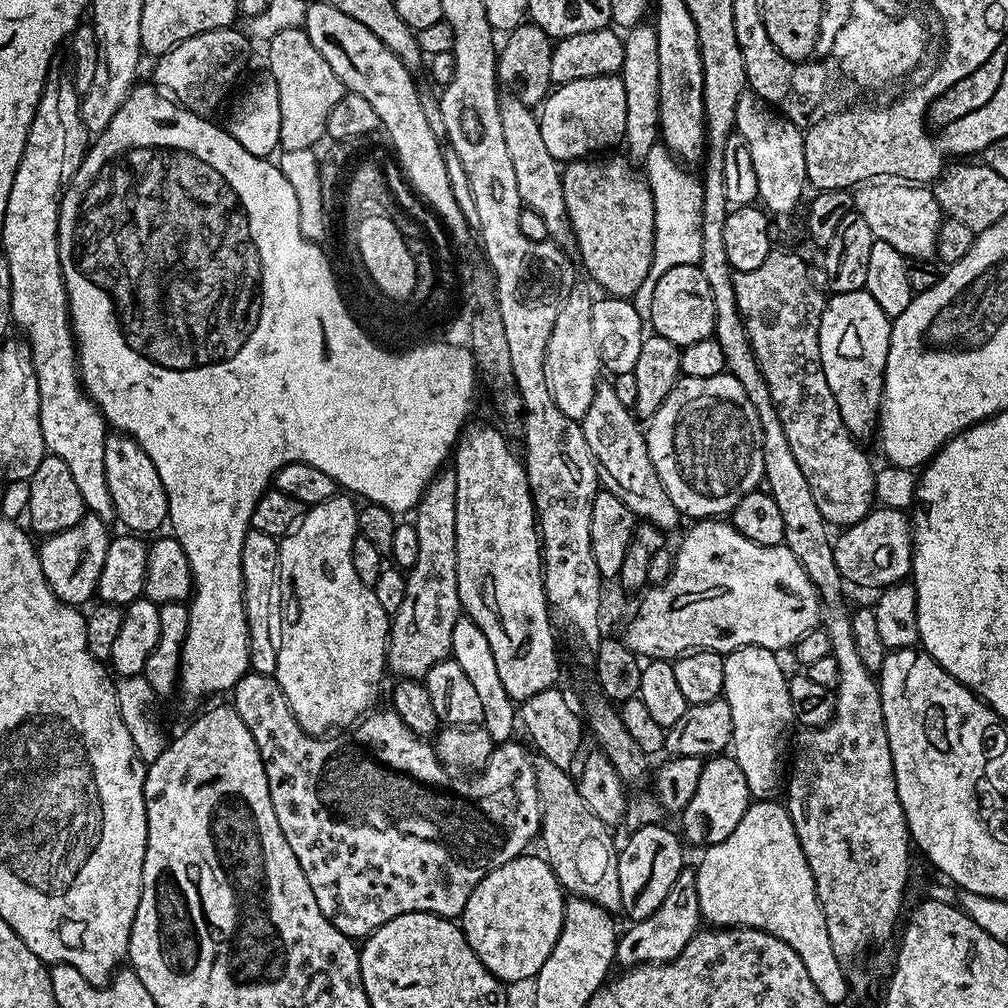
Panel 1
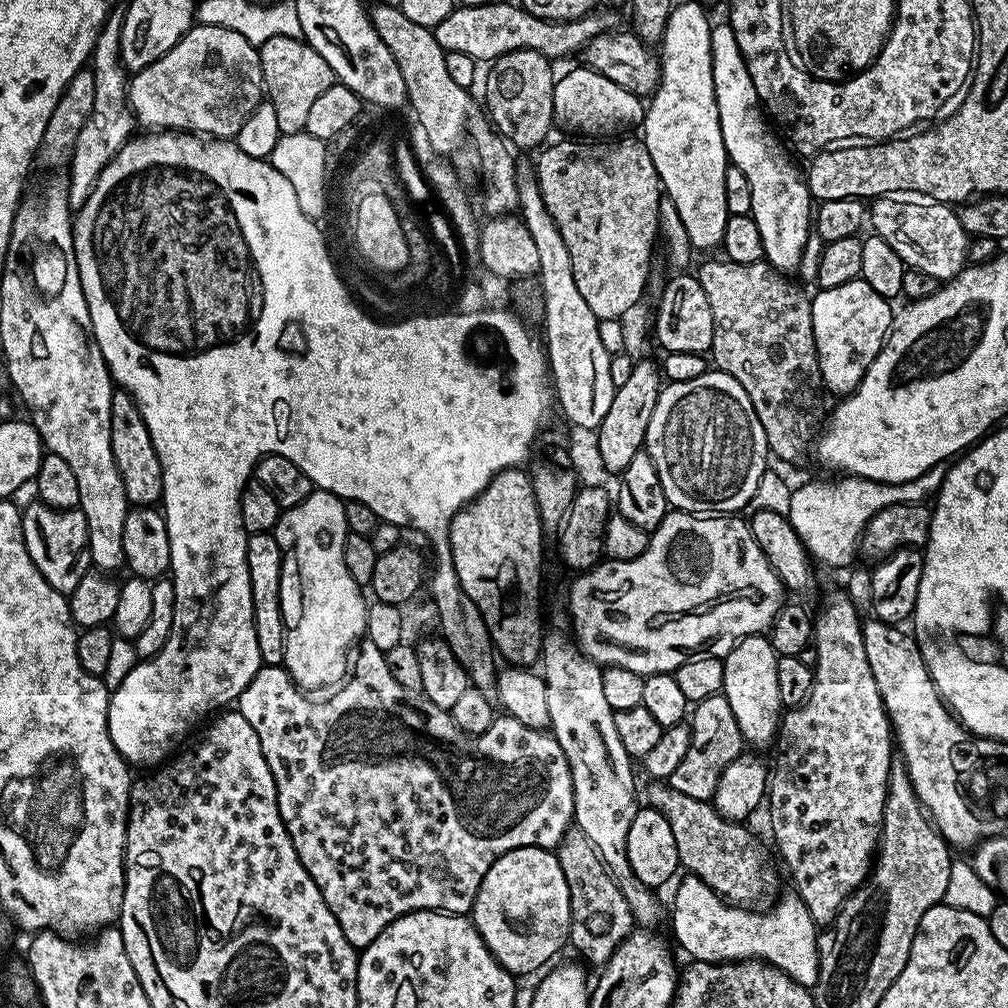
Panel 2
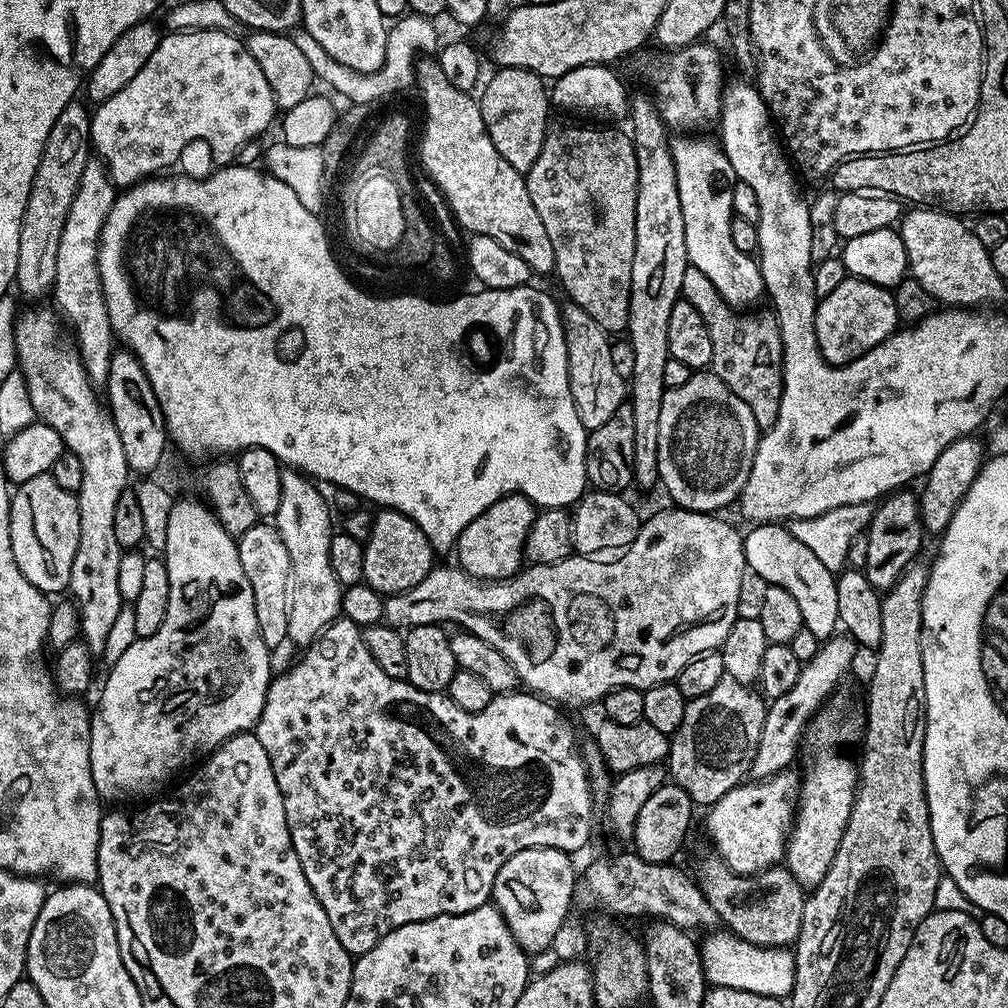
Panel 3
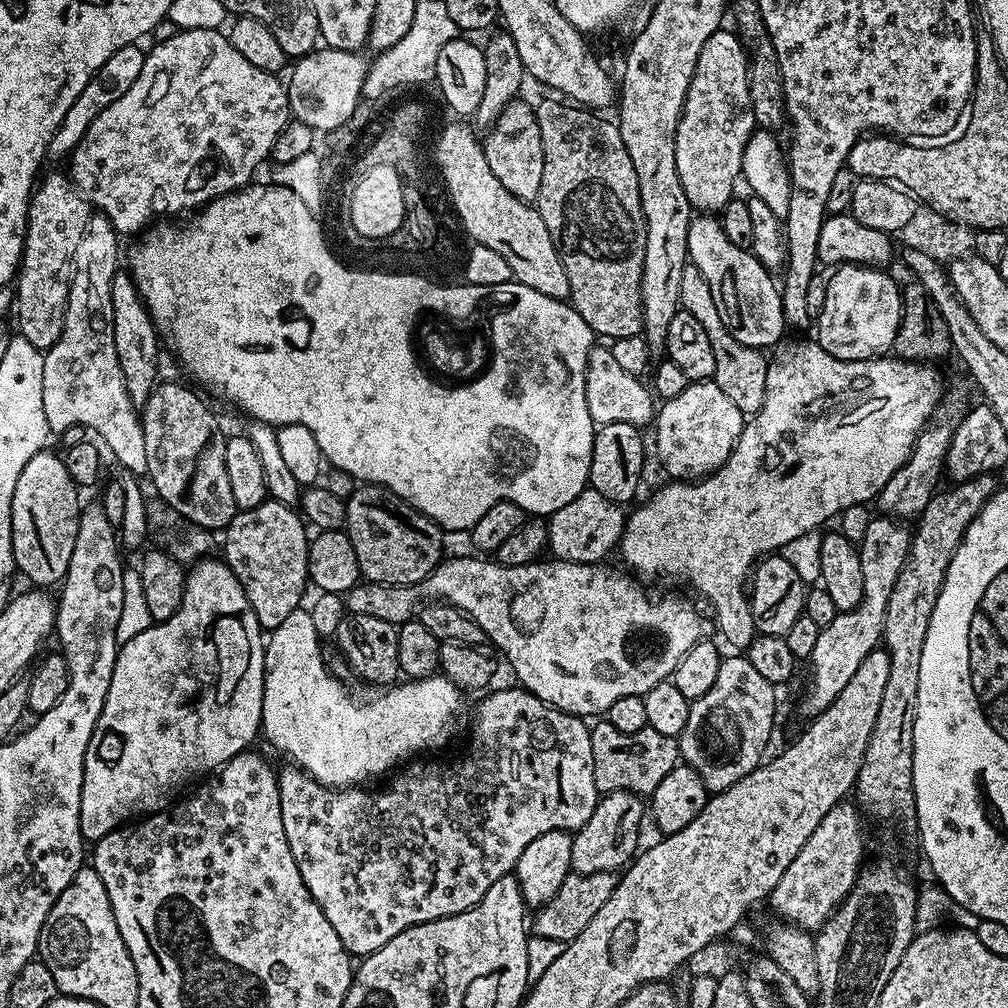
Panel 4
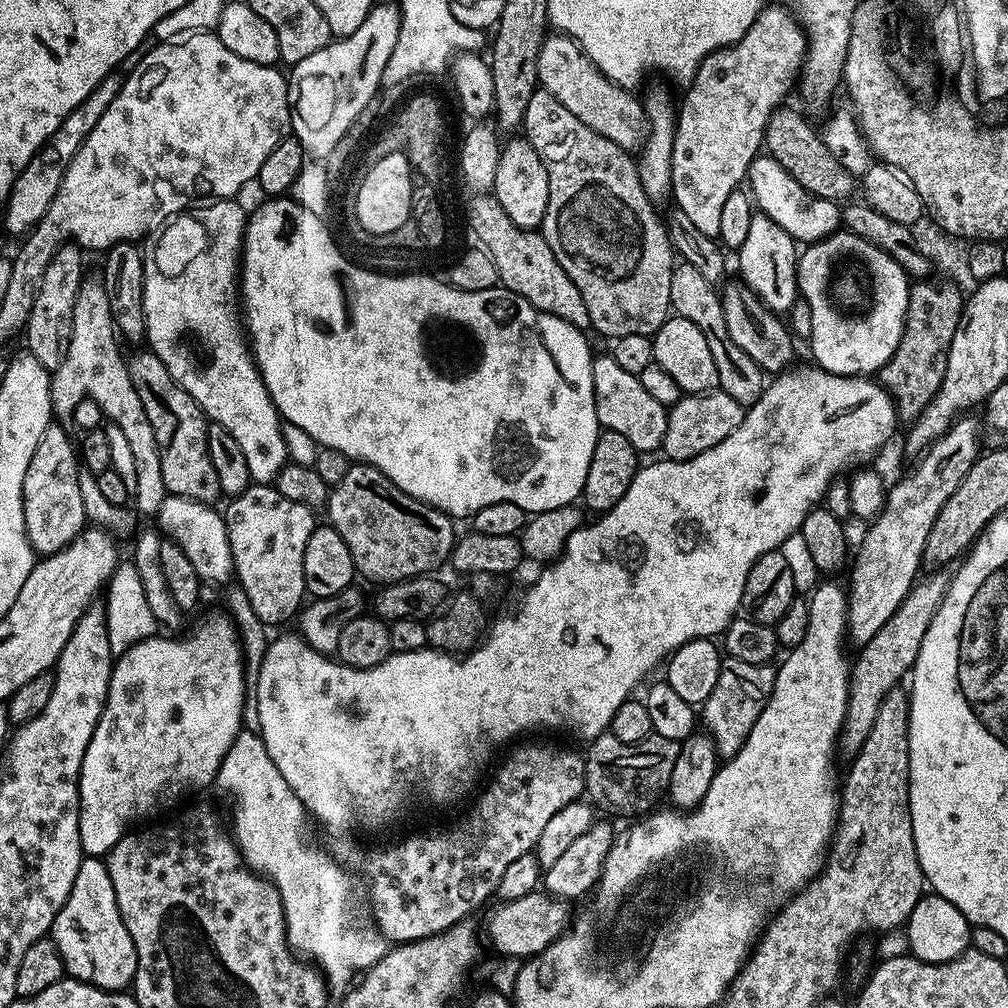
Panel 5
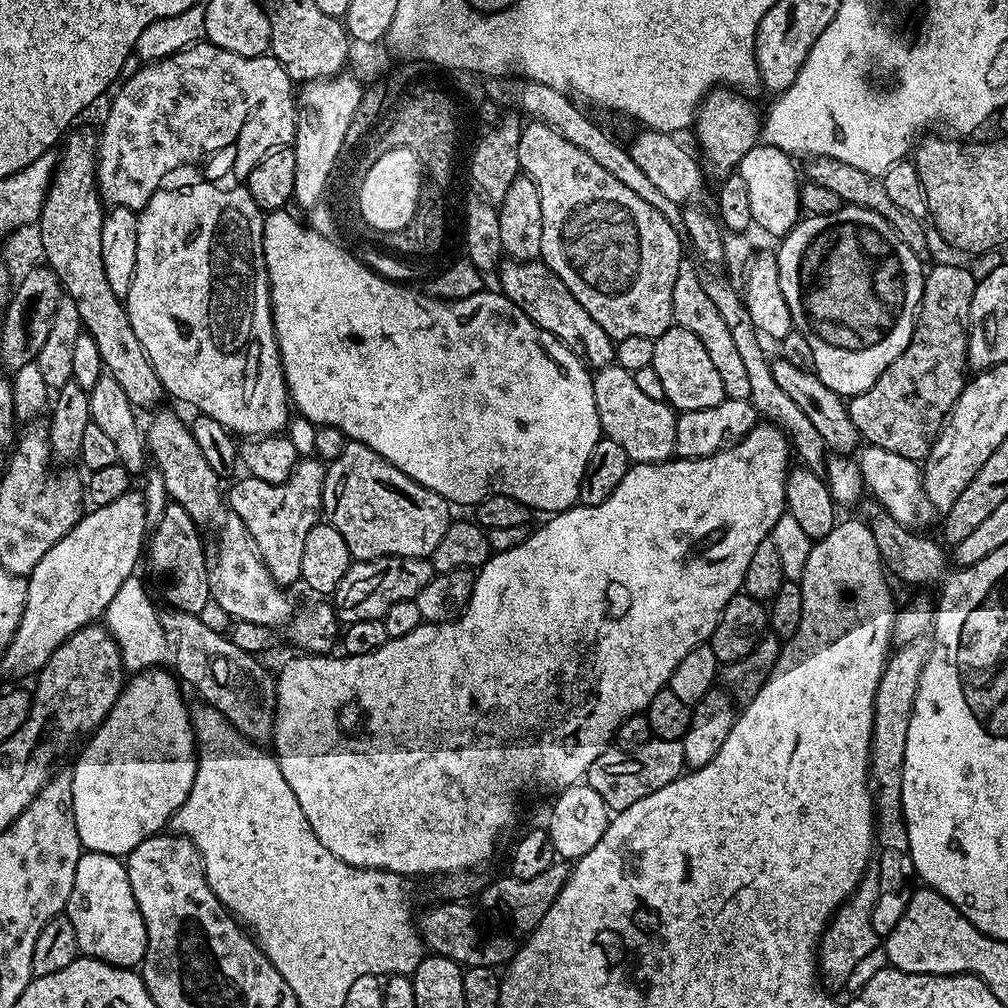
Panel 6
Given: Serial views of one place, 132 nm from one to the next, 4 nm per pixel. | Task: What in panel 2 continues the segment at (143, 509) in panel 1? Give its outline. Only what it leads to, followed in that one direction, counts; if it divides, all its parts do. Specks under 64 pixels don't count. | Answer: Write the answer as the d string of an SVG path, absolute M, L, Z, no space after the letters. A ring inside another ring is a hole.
M116 390L110 402L110 450L114 450L114 462L118 466L118 474L122 478L122 486L126 490L129 505L147 508L161 503L164 487L162 486L162 462L158 462L158 450L154 450L154 442L150 442L150 430L146 430L146 422L129 392Z

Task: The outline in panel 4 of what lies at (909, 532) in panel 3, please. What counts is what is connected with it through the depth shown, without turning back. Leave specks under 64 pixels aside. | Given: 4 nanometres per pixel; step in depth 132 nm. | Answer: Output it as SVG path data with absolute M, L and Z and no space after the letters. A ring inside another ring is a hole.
M949 387L945 391L932 419L918 434L910 456L902 466L898 466L894 478L890 478L890 482L886 482L886 486L882 486L882 490L876 495L875 507L880 507L885 517L908 522L908 519L911 521L919 517L921 510L931 502L934 493L941 487L940 476L942 480L946 472L944 459L950 448L950 438L964 415L968 413L969 407L970 401L962 389Z

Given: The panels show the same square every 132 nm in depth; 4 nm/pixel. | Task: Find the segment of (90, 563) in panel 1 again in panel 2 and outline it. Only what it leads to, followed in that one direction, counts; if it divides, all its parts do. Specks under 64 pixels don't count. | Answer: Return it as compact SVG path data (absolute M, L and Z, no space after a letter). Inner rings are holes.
M33 502L29 508L25 507L22 512L22 534L26 550L30 550L30 558L34 558L34 566L54 586L54 590L69 593L78 586L78 582L89 571L90 561L85 555L88 546L88 527L86 526L86 514L82 514L79 508L51 508L48 504Z

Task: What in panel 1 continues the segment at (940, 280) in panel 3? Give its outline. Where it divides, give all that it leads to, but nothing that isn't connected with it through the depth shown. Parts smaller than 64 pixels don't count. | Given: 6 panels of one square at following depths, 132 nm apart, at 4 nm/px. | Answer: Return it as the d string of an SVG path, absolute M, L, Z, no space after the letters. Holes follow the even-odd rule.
M874 179L855 189L854 212L866 220L875 239L888 242L909 261L928 262L935 257L942 213L931 187L898 179Z

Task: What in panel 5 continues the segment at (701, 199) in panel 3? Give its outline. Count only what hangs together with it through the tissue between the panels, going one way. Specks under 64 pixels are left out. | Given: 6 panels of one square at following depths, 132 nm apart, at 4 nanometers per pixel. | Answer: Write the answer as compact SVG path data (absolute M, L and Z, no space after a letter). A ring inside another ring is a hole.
M727 284L723 285L722 299L726 314L726 330L730 330L730 338L734 338L734 342L738 342L738 346L742 346L742 350L746 350L746 354L753 358L765 373L778 374L785 371L795 361L792 350L794 336L789 331L789 325L777 313L771 312L748 289L747 284Z

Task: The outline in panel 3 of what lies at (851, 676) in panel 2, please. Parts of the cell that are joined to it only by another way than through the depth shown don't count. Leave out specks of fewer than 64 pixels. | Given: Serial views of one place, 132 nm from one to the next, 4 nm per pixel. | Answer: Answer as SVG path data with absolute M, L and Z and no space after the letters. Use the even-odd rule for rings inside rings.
M825 703L824 707L813 716L802 739L802 760L804 756L804 772L800 781L800 799L796 802L796 815L792 821L792 830L788 837L786 849L786 867L792 873L800 887L805 890L816 888L826 878L830 866L834 862L834 854L842 842L842 834L846 830L846 822L850 822L850 810L856 801L856 786L860 783L858 764L844 753L844 748L851 744L859 745L864 735L864 717L859 711L848 712L844 704Z

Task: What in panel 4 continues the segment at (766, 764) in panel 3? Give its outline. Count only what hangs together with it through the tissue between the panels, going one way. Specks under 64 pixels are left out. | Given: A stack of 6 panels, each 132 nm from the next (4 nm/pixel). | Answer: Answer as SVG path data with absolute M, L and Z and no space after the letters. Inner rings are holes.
M872 518L866 526L858 547L862 564L862 602L854 610L837 612L831 622L823 625L810 658L812 677L808 689L800 700L800 712L807 718L820 716L842 694L846 682L858 671L858 666L874 649L881 647L886 618L886 602L890 602L890 590L898 582L898 574L906 562L910 532L901 521L891 518Z

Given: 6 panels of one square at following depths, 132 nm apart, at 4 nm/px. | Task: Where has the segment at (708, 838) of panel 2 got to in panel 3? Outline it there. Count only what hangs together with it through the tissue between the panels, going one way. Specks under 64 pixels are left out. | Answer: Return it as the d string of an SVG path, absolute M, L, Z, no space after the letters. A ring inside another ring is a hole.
M709 854L694 872L702 894L714 906L717 921L738 938L763 948L788 948L795 945L802 930L805 889L784 866L764 868L751 876L733 872L727 862Z

